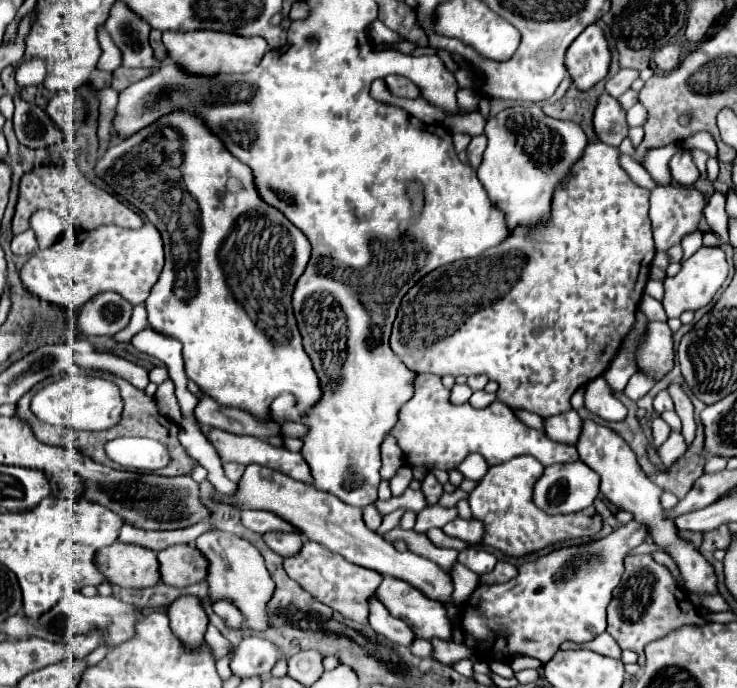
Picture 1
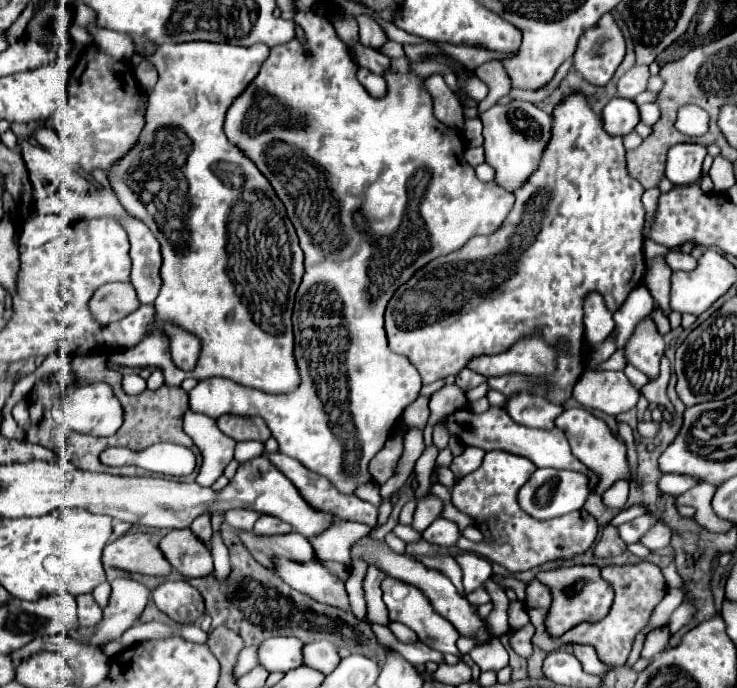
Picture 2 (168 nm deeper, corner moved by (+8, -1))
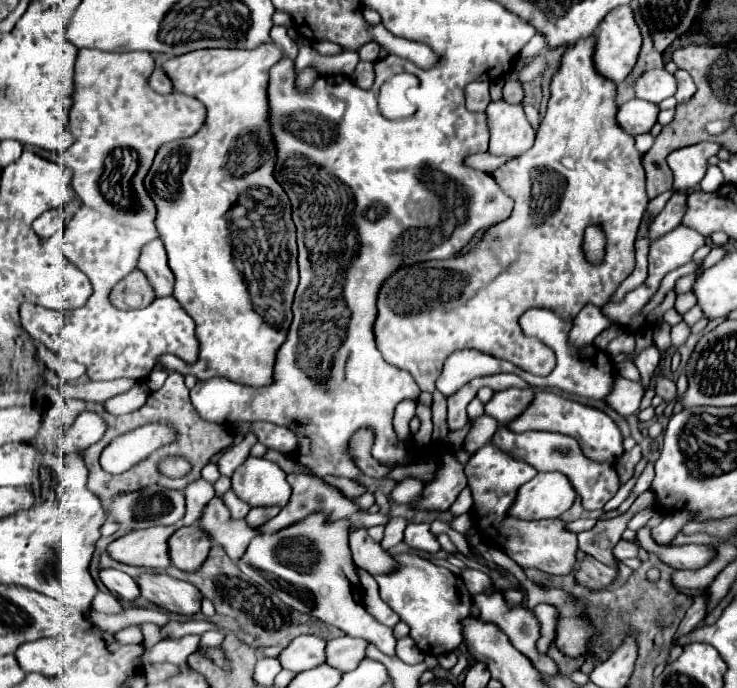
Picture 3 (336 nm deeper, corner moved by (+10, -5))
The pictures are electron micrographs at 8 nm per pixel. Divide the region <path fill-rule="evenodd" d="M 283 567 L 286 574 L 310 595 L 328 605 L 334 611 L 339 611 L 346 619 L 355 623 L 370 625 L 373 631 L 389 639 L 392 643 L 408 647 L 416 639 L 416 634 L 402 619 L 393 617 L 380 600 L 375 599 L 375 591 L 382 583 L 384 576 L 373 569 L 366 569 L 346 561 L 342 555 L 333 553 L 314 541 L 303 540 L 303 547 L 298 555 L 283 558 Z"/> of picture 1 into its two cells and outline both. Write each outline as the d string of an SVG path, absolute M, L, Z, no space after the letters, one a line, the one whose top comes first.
M303 540L303 547L298 555L283 558L286 574L310 595L328 605L334 611L339 611L346 619L355 623L368 625L370 596L375 594L384 576L373 569L366 569L346 561L342 555L333 553L314 541Z
M370 596L368 622L373 631L389 639L392 643L408 647L416 639L416 634L402 619L393 617L375 596Z

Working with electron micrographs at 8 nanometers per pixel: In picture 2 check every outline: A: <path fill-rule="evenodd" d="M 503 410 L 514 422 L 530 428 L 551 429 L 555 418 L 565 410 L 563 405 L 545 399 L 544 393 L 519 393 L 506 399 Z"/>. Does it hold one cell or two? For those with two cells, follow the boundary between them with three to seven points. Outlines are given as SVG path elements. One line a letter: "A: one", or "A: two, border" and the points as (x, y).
A: one

